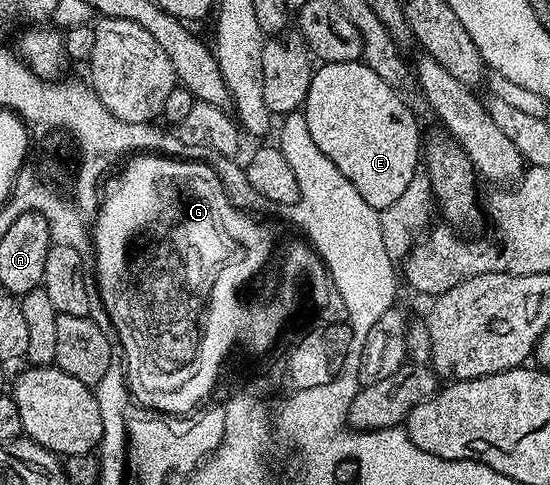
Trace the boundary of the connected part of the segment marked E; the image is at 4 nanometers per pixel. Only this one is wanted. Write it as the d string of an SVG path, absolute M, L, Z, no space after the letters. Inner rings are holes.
M359 60L323 62L312 71L307 101L301 109L321 154L377 210L397 202L421 166L419 124L403 98Z

